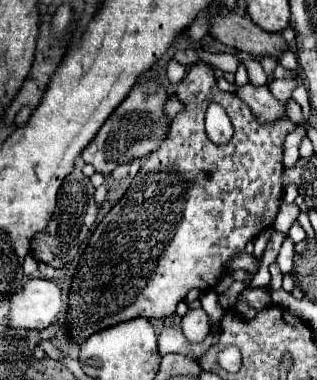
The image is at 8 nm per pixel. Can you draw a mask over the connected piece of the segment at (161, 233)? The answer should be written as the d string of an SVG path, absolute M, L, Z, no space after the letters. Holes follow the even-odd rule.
M197 62L197 64L189 66L185 78L179 82L177 92L175 92L175 96L185 104L185 108L183 108L183 110L175 116L175 120L171 122L169 134L167 134L167 138L161 142L161 146L159 146L155 152L151 152L149 158L141 164L137 176L131 180L131 186L129 186L129 190L125 192L125 196L123 196L123 198L111 208L111 212L99 222L99 226L97 226L97 230L93 232L93 236L91 236L91 240L89 240L85 252L83 252L81 258L79 258L79 264L77 264L77 268L75 268L75 274L73 274L71 290L69 290L69 308L67 308L67 322L65 322L67 336L69 336L73 342L83 344L91 334L101 332L101 330L105 330L105 328L109 328L109 326L127 322L127 320L131 320L131 318L143 316L143 318L157 318L157 320L161 320L161 318L171 316L171 314L175 312L177 304L179 304L181 300L185 300L185 296L187 296L187 292L189 292L191 288L199 288L199 290L209 290L209 288L213 288L215 282L223 276L221 270L225 268L225 264L229 264L231 258L233 258L235 254L239 254L239 252L245 248L245 244L247 244L249 240L257 238L261 232L265 232L267 228L273 226L275 216L277 216L279 206L281 206L281 200L283 200L283 184L281 184L281 174L283 174L283 170L285 170L285 168L283 168L283 140L285 140L285 136L287 136L291 130L295 130L295 124L293 124L291 120L279 120L279 122L273 122L273 126L261 126L257 120L253 120L251 110L241 102L241 98L237 98L237 96L233 96L233 94L221 96L221 94L217 94L217 92L219 92L219 90L215 90L215 94L213 94L213 68L211 68L211 66L207 66L205 62ZM207 100L209 100L209 102L217 102L217 104L221 104L221 100L223 100L223 108L225 108L225 112L227 112L231 124L233 124L233 130L235 130L231 142L227 142L227 144L213 144L213 142L207 138L205 126L203 126L203 116L205 116L205 110L207 110Z

